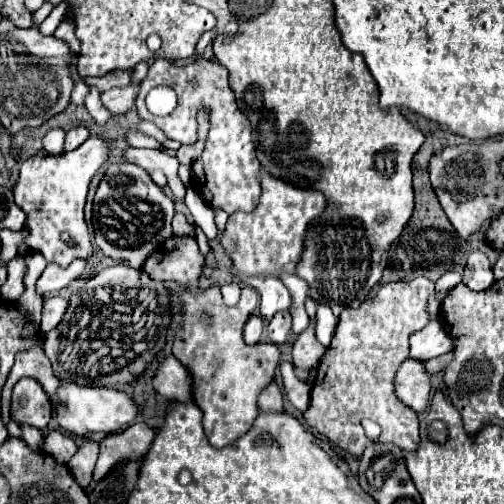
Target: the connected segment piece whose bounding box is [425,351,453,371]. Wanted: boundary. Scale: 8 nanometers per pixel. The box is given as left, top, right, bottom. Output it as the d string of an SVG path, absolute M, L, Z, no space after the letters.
M453 351L446 355L441 355L437 358L427 360L427 362L425 362L425 369L427 371L442 371L442 368L445 367L445 362L447 362L447 364L451 362L451 356L453 356L452 354Z

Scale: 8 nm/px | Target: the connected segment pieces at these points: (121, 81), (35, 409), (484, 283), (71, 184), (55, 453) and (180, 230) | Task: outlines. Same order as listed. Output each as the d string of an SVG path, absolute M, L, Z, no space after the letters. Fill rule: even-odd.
M111 72L105 78L83 78L87 86L97 86L101 92L111 90L113 86L127 86L131 82L131 72Z
M21 378L13 388L11 420L43 430L51 420L53 406L41 384L33 378Z
M471 252L467 256L467 264L465 264L465 274L463 274L463 284L469 290L481 292L487 290L491 284L495 282L493 272L491 272L491 264L489 258L483 252Z
M89 136L79 148L71 152L63 152L59 156L35 156L25 160L19 168L17 184L13 186L15 204L25 212L25 230L27 236L21 242L19 254L39 252L47 258L47 262L59 264L67 268L75 258L89 260L93 256L93 244L89 238L89 230L83 218L83 206L89 190L89 182L95 172L107 162L109 148L107 142ZM61 232L69 232L77 246L67 246L59 236Z
M51 430L45 436L45 452L51 454L57 462L67 464L77 452L77 442L71 436L65 436L61 430Z
M175 214L173 218L173 234L177 236L195 236L195 230L193 230L193 224L187 222L187 218L183 214Z

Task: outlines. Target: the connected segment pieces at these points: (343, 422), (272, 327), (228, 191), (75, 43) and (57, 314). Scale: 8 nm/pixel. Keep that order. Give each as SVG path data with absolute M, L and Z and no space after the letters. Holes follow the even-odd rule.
M429 278L391 282L377 288L375 300L365 300L357 310L345 308L339 316L333 340L317 366L305 422L357 458L369 444L361 426L363 418L371 418L381 426L379 442L391 442L403 452L419 446L417 414L393 394L393 376L409 354L409 336L429 324L425 306L433 290Z
M277 312L267 326L267 336L273 344L283 344L291 330L291 316L289 312Z
M157 58L149 68L147 78L141 84L141 92L137 96L137 114L143 120L155 122L169 140L177 140L181 144L195 144L197 142L197 108L199 104L209 104L211 108L211 130L205 140L205 148L201 156L195 158L191 164L193 172L193 186L199 190L201 198L213 208L221 208L227 214L233 212L253 212L259 204L261 196L261 164L255 156L255 144L251 136L251 124L239 110L233 92L229 90L229 72L215 60L197 58L191 64L191 76L185 68L175 66L165 58ZM167 84L177 92L179 104L169 116L153 116L145 106L145 96L151 88Z
M63 20L61 24L59 24L59 28L55 30L55 34L53 34L55 38L61 38L63 42L67 42L67 46L69 46L69 52L73 52L73 54L79 54L79 46L81 46L81 42L77 40L77 36L75 36L75 28L73 28L73 22L71 20Z
M63 296L45 298L45 302L43 302L43 318L41 318L41 332L45 334L45 332L53 330L61 322L65 310L67 310L67 300Z

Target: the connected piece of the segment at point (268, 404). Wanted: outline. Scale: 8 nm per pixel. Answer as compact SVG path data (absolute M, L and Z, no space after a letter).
M269 382L259 394L259 408L281 412L283 410L283 394L275 382Z

